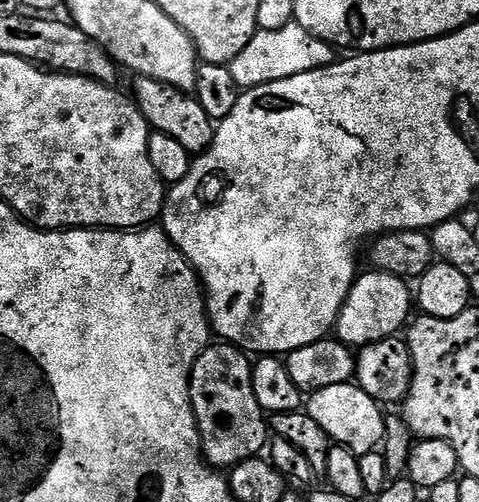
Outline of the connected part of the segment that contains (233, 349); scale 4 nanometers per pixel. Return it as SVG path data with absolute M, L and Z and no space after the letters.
M212 342L200 353L190 374L190 402L196 428L200 431L200 451L217 470L230 470L244 460L259 457L270 440L270 424L254 394L253 361L235 344Z

